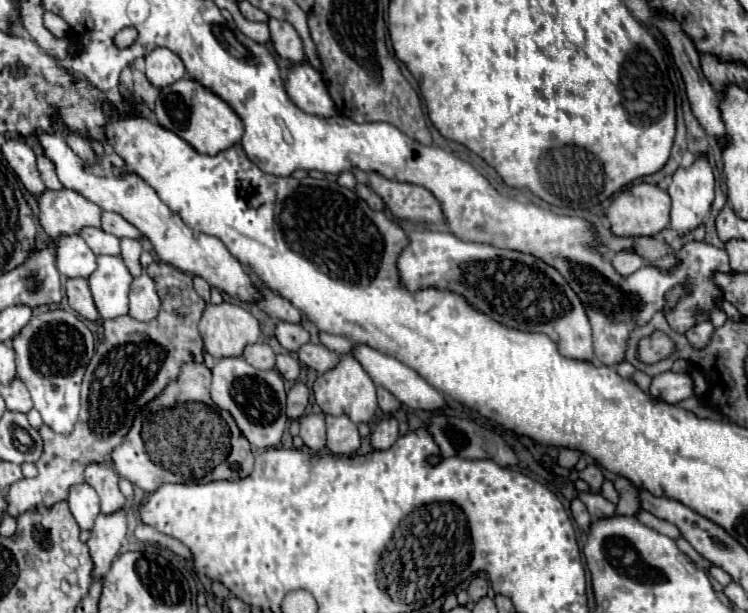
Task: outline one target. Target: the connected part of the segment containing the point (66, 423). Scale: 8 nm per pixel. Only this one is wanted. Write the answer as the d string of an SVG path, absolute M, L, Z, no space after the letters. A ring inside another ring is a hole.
M66 310L36 312L12 340L12 346L16 350L18 376L26 384L44 424L58 434L72 432L80 412L80 382L84 368L94 356L94 336L88 326Z

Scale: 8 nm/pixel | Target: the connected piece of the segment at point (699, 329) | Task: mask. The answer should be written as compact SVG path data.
M700 320L700 322L696 322L696 324L686 332L686 338L690 340L692 346L702 348L702 346L706 346L706 344L710 342L712 332L714 332L714 326L712 326L708 320Z

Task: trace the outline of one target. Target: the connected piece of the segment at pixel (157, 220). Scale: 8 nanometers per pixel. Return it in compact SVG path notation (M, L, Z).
M36 130L32 140L38 142L44 150L44 156L54 162L58 180L62 182L64 188L80 192L88 202L100 206L102 210L116 212L124 220L134 224L154 244L154 250L156 250L160 260L176 266L178 270L182 270L186 274L194 274L194 276L204 278L210 286L224 290L224 292L236 296L242 302L256 302L258 290L252 284L252 276L248 276L244 272L242 264L228 252L228 248L224 248L222 240L188 228L180 220L180 216L176 216L176 212L172 212L160 200L160 196L156 196L156 190L146 180L142 180L140 176L136 176L128 170L122 170L114 176L104 176L104 178L94 176L88 170L88 166L92 162L76 156L76 152L72 152L72 148L68 148L64 132L52 132L50 134L50 132L44 132L44 130Z

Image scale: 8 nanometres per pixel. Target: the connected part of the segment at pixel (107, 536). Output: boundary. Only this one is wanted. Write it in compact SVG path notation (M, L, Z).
M124 510L114 512L110 516L100 514L90 532L88 550L94 562L92 578L104 578L110 570L112 560L118 556L122 540L126 536L126 514Z

